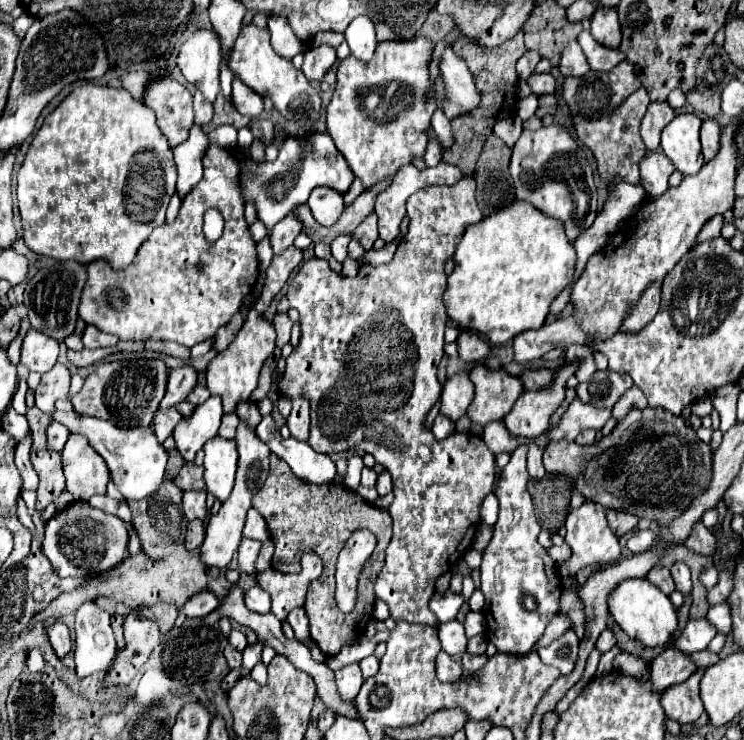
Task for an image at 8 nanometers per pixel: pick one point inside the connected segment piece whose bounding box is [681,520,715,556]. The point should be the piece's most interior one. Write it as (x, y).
(700, 540)

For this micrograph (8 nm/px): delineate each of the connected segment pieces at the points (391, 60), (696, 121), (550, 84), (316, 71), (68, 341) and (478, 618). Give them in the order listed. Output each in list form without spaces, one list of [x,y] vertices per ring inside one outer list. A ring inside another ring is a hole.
[[[415,36],[411,40],[387,40],[379,42],[371,62],[363,64],[353,56],[341,60],[337,70],[337,86],[327,106],[327,128],[337,150],[343,154],[347,166],[361,180],[365,190],[371,190],[377,182],[393,176],[401,166],[413,164],[415,158],[425,156],[425,148],[431,140],[433,112],[441,106],[435,82],[429,78],[429,62],[433,56],[433,42],[427,36]]]
[[[691,112],[677,114],[661,134],[661,148],[681,174],[697,174],[703,166],[699,144],[701,118]]]
[[[539,74],[539,76],[529,76],[529,86],[533,90],[533,94],[543,96],[543,94],[555,94],[557,84],[555,78],[551,74]]]
[[[319,46],[319,48],[307,50],[301,72],[305,74],[305,78],[309,82],[321,82],[325,78],[325,74],[331,70],[331,66],[335,64],[335,58],[337,58],[337,54],[329,46]]]
[[[79,320],[79,324],[77,324],[77,328],[75,328],[75,334],[73,336],[67,336],[63,342],[65,342],[65,346],[67,348],[71,348],[71,350],[82,350],[83,343],[81,332],[83,332],[83,328],[85,328],[85,324]]]
[[[467,612],[463,626],[465,626],[467,638],[473,638],[473,636],[485,632],[485,618],[481,612]]]

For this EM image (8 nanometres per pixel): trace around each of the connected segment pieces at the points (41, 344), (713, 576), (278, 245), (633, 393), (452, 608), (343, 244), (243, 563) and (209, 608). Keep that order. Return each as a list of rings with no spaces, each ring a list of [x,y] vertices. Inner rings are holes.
[[[33,328],[27,330],[21,344],[21,364],[31,372],[49,372],[57,364],[59,342]]]
[[[711,566],[711,568],[703,568],[699,580],[701,580],[701,584],[705,586],[705,590],[711,590],[711,588],[717,584],[717,570],[715,570],[713,566]]]
[[[287,214],[281,222],[277,222],[277,226],[273,226],[269,234],[273,254],[281,254],[289,246],[293,246],[293,240],[299,236],[299,232],[301,232],[301,222],[297,222],[293,214]]]
[[[637,386],[629,388],[629,390],[619,398],[619,402],[617,402],[615,408],[613,408],[613,416],[615,416],[617,420],[621,420],[621,418],[625,418],[625,414],[627,414],[631,408],[645,408],[645,394],[643,394]]]
[[[449,590],[443,592],[443,594],[433,594],[433,598],[429,600],[429,610],[435,614],[437,618],[437,626],[439,624],[445,624],[449,620],[453,620],[459,612],[463,604],[463,596],[461,594],[451,594]]]
[[[341,236],[341,238],[333,240],[331,252],[333,252],[333,258],[337,262],[343,262],[347,258],[347,246],[349,246],[349,236]]]
[[[243,538],[241,540],[241,546],[237,550],[237,560],[239,560],[239,572],[241,574],[247,574],[247,576],[253,576],[257,578],[259,570],[255,568],[255,560],[259,556],[259,550],[261,550],[261,542],[259,540],[251,540],[251,538]]]
[[[203,590],[199,594],[195,594],[193,598],[189,598],[189,602],[183,606],[183,614],[187,618],[205,618],[209,616],[215,608],[219,606],[217,596],[211,590]]]

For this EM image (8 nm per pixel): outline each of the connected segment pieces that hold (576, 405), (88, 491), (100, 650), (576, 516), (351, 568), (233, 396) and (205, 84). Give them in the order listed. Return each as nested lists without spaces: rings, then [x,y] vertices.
[[[575,398],[559,418],[559,424],[547,430],[547,444],[559,442],[559,440],[573,442],[577,434],[581,434],[587,428],[593,428],[593,430],[603,428],[609,416],[611,416],[611,410],[597,410],[595,406],[583,406],[583,402]]]
[[[71,434],[61,452],[61,460],[67,480],[65,490],[75,502],[87,502],[91,496],[107,492],[109,470],[85,436]]]
[[[81,606],[77,610],[75,614],[75,672],[79,678],[87,678],[95,672],[101,672],[113,662],[117,648],[115,648],[109,620],[111,616],[105,614],[105,610],[101,610],[99,606]]]
[[[585,502],[581,508],[573,510],[565,522],[567,534],[565,542],[571,546],[571,558],[559,566],[563,576],[575,576],[585,566],[609,566],[621,560],[621,548],[617,536],[609,530],[605,520],[605,508],[593,502]]]
[[[355,530],[343,550],[339,552],[337,570],[335,570],[335,602],[343,614],[349,614],[357,602],[357,582],[359,574],[373,554],[375,536],[369,530]]]
[[[251,308],[251,314],[247,316],[243,328],[237,332],[235,340],[229,344],[227,350],[219,352],[207,366],[207,388],[211,396],[221,396],[223,400],[223,412],[231,414],[235,412],[239,402],[247,402],[251,392],[257,388],[257,378],[263,362],[271,356],[275,348],[275,330],[271,322],[263,320],[259,312]]]
[[[197,30],[181,46],[177,64],[183,76],[203,92],[205,100],[215,102],[219,94],[219,66],[221,66],[221,48],[217,34]]]

